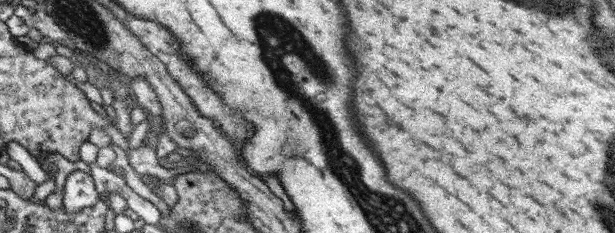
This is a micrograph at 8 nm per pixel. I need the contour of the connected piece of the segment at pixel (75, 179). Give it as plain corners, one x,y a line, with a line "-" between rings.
80,170
72,171
62,188
61,209
64,213
71,214
71,212
79,212
81,208
93,206
99,197
90,175

